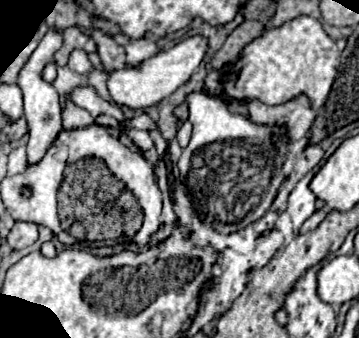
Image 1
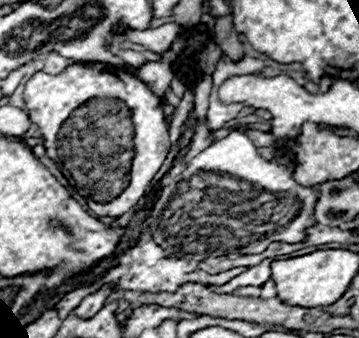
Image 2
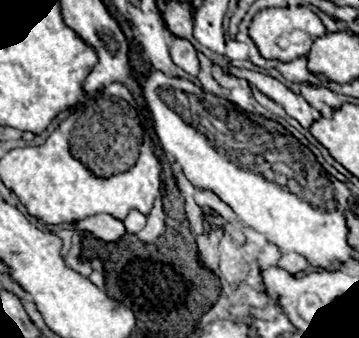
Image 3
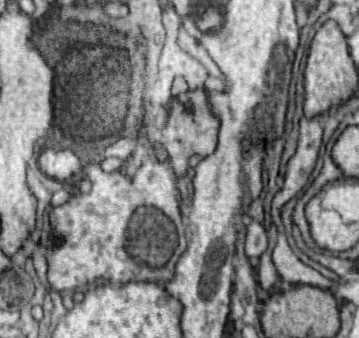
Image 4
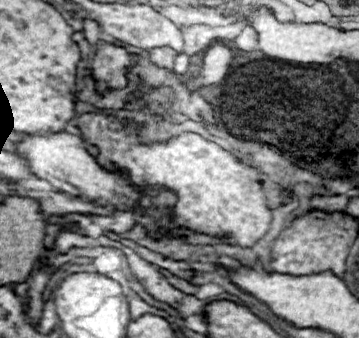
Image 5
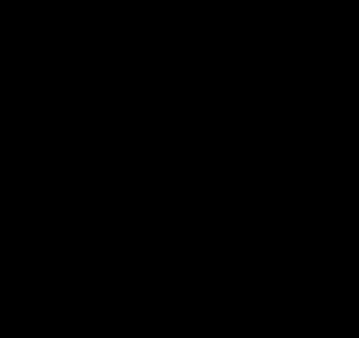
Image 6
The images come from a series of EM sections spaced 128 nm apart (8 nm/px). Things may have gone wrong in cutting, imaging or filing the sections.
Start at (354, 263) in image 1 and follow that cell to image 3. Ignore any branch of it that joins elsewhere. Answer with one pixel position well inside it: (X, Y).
(266, 26)

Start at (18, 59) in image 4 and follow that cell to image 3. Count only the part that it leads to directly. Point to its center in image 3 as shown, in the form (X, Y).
(73, 306)

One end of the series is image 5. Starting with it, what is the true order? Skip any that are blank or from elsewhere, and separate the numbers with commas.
5, 4, 3, 2, 1

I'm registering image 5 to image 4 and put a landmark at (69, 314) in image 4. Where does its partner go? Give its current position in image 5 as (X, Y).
(68, 25)

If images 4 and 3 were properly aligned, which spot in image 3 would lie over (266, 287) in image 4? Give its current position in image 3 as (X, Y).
(173, 23)

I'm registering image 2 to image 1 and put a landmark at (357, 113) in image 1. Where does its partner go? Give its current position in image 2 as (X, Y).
(351, 242)

